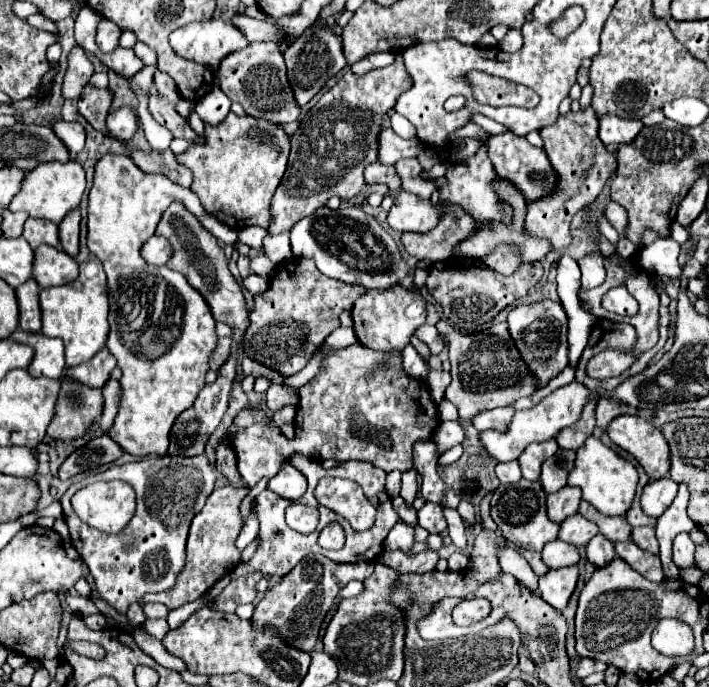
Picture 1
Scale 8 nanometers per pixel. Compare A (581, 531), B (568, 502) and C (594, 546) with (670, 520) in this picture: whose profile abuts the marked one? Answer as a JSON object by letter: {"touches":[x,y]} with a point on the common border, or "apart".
{"A":"apart","B":"apart","C":"apart"}

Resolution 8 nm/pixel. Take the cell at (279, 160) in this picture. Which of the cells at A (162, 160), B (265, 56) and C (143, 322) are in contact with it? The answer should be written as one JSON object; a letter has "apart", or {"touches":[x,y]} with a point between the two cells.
{"A":{"touches":[186,167]},"B":{"touches":[259,118]},"C":{"touches":[211,214]}}

